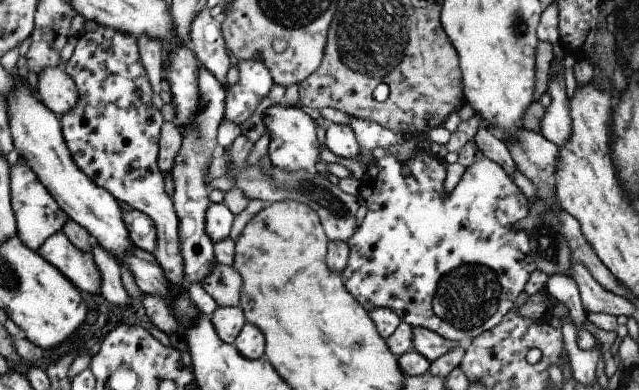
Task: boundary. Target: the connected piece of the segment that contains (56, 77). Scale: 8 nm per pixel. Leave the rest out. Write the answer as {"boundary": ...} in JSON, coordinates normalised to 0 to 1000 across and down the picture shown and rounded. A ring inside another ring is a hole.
{"boundary":[[[92,169],[67,174],[56,223],[63,256],[94,300],[121,264],[121,221],[114,200]]]}

